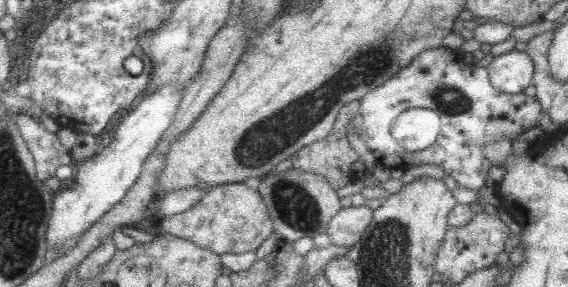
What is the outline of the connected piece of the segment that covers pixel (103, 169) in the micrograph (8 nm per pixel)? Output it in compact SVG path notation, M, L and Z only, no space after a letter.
M168 84L156 92L156 96L144 99L140 106L131 110L123 123L118 127L116 138L108 147L93 159L79 164L77 185L74 189L62 187L57 192L55 211L52 214L48 240L52 247L62 247L68 239L95 226L104 215L108 214L119 202L122 202L131 188L139 182L143 175L144 164L164 138L164 132L174 124L176 114L180 112L180 104L184 100L187 87L181 84Z

